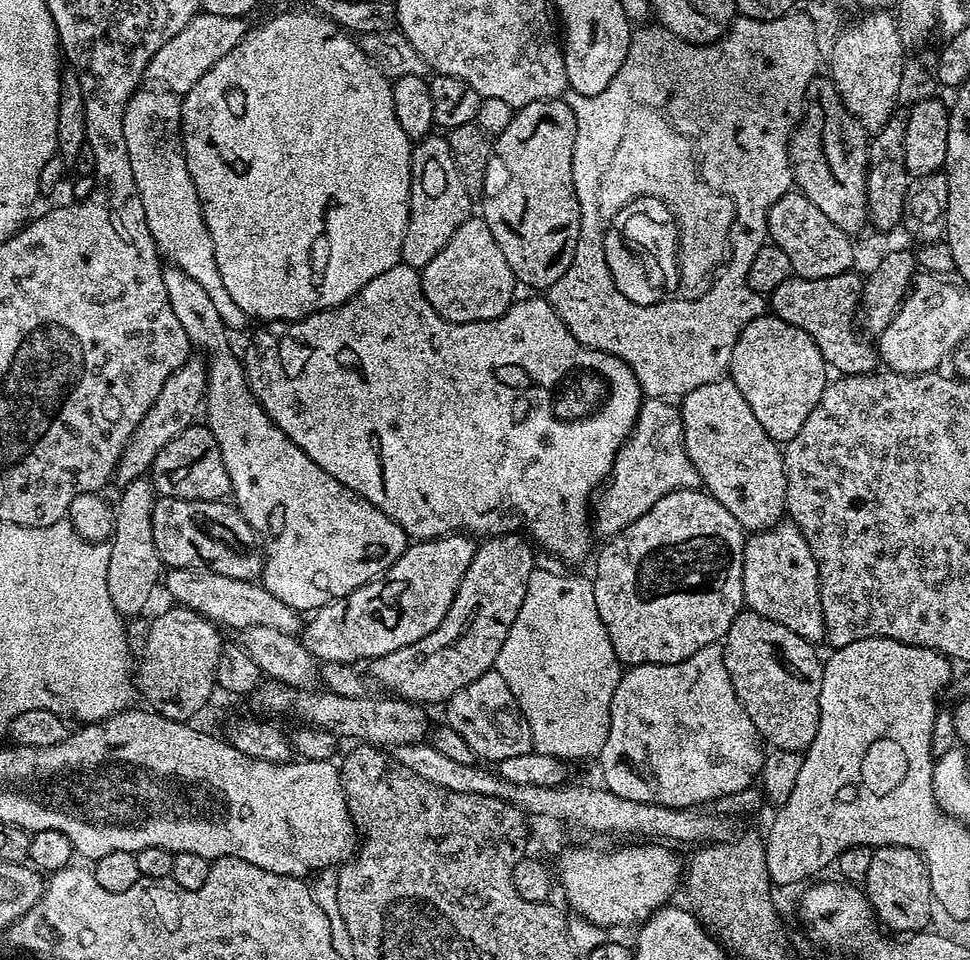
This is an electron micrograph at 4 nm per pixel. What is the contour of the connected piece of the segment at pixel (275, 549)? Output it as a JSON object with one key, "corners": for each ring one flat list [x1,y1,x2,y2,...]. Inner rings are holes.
{"corners":[[175,266,164,268,164,281,166,294,170,294,170,306,174,306,174,314,178,314,178,322,182,322,182,330,186,330,193,349,200,351,201,348,200,352,204,354,212,352,212,360,210,358,207,361,206,427,214,434,222,460,226,462,232,483,231,499,262,541,264,588,270,590,274,598,286,602,286,606,295,608,301,614,311,614,316,609,358,590,358,586,362,586,367,580,381,576,408,549,410,538,402,530,402,526,382,514,378,506,374,506,354,490,342,486,338,478,326,474,326,470,322,470,318,462,311,460,264,413,263,406,256,399,256,393,248,385,241,357,235,356,228,349,229,329,224,327,222,314,218,314,218,306,214,306,214,298,206,294,206,286,202,286,202,282,196,282,186,270]]}

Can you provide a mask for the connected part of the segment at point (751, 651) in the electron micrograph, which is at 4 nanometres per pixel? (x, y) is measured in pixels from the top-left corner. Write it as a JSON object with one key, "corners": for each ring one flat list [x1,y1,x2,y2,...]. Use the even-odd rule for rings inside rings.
{"corners":[[742,610,736,615,722,643,726,674,730,674,734,694,742,702,746,714,750,714,750,722,754,722,761,741,778,751,807,752,814,742,814,734,818,734,820,721,824,660,816,653,817,645,794,634,794,630,786,630,786,626,778,626,778,622,751,610]]}

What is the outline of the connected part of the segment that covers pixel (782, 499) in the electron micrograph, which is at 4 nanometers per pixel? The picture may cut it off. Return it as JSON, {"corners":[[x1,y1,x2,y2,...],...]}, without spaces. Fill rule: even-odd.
{"corners":[[731,378,706,382,706,386,698,386,690,390,679,401,680,417,682,418,682,430,684,431,684,445,686,454,700,475,700,483,712,496,749,533,761,532,774,527,785,519,788,499,786,498,786,470,784,469,784,454,781,445,772,440,766,430,754,418,746,398,742,398,738,386,734,386]]}

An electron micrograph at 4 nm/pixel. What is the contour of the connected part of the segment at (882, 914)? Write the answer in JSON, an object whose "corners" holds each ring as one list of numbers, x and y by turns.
{"corners":[[889,844,885,848,875,849,862,883,862,891,868,897,875,919,892,931,889,933,915,934,929,927,932,908,934,912,930,874,926,870,926,862,914,850]]}

